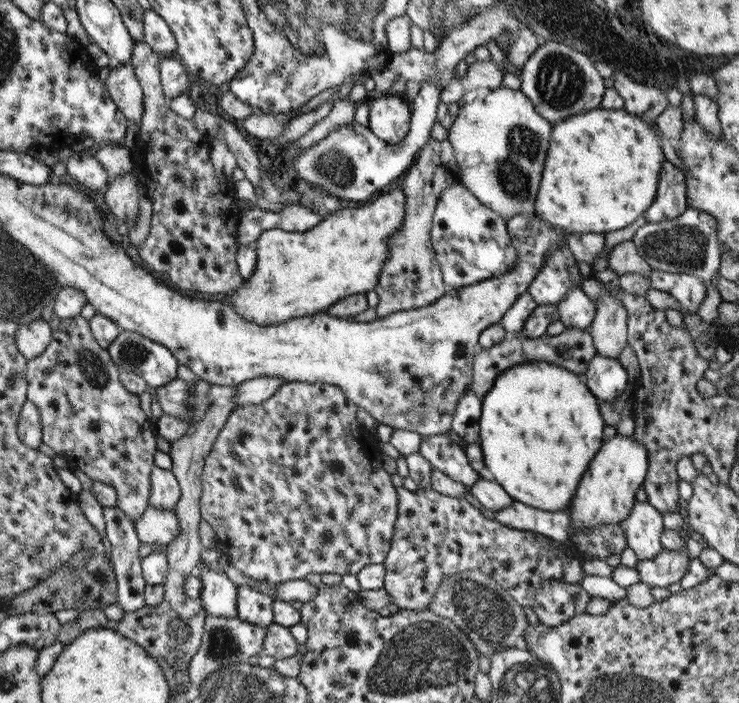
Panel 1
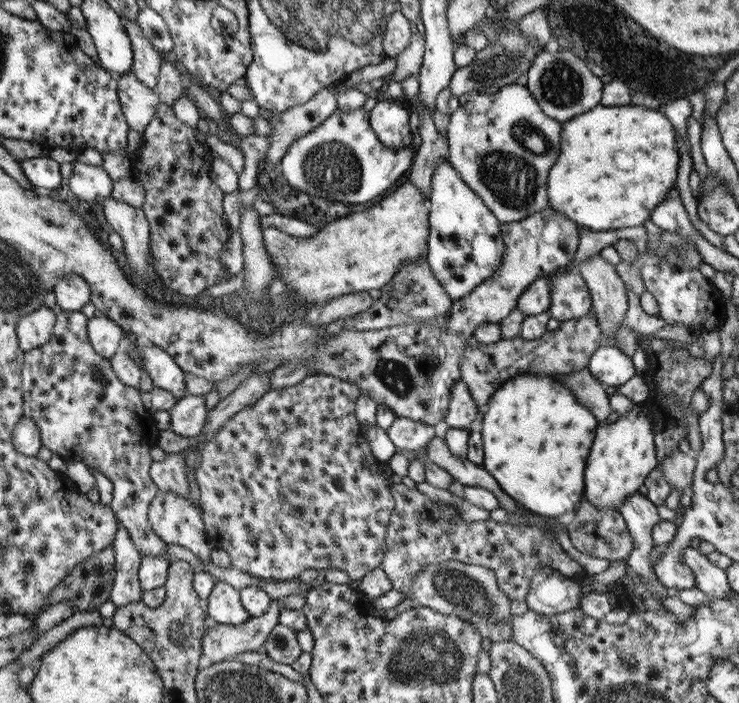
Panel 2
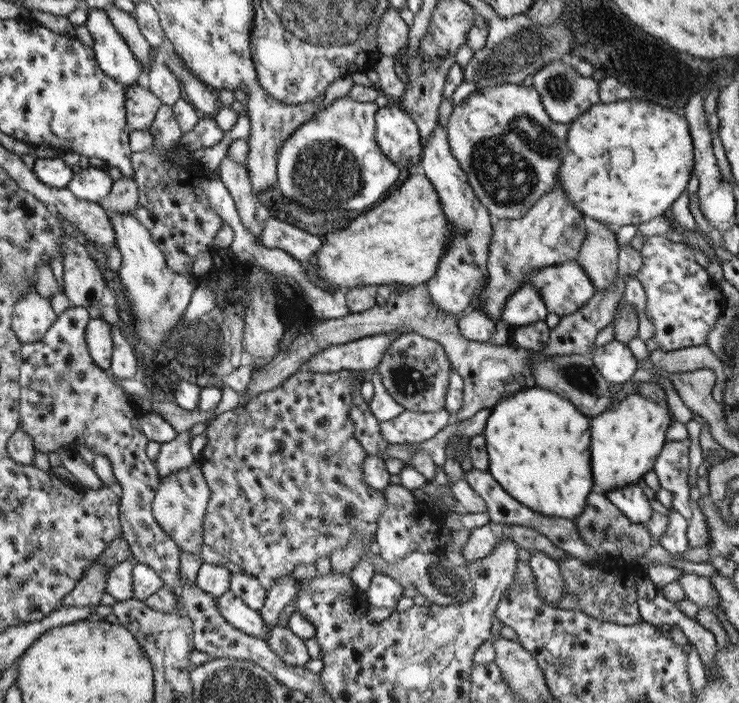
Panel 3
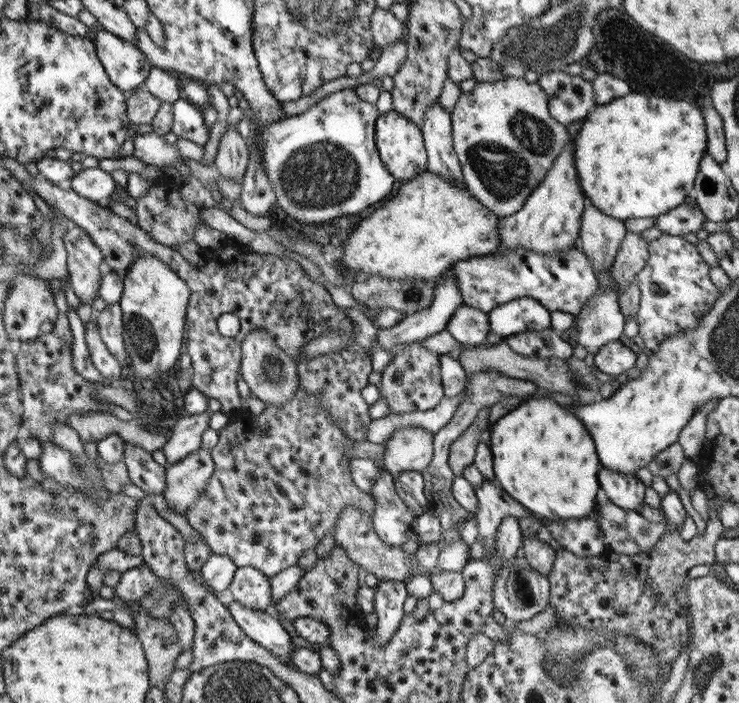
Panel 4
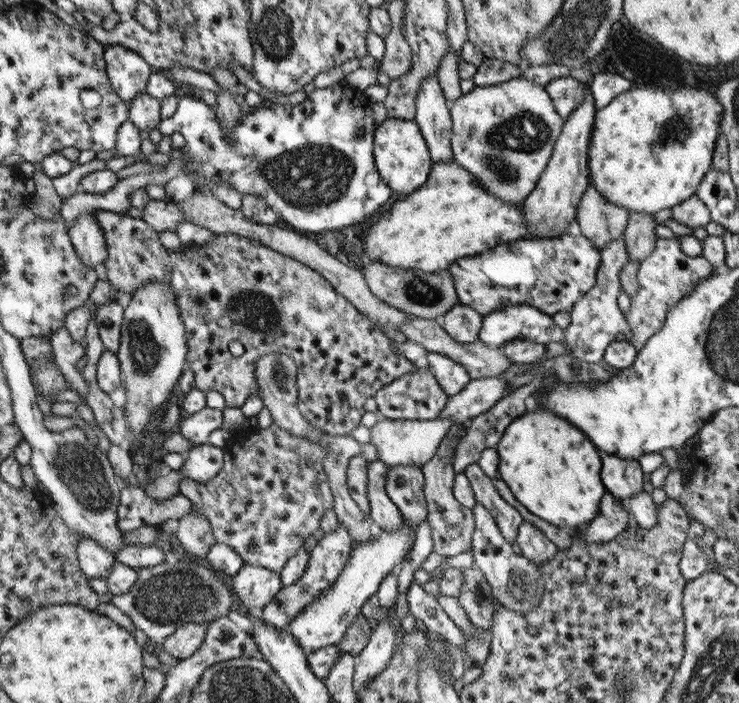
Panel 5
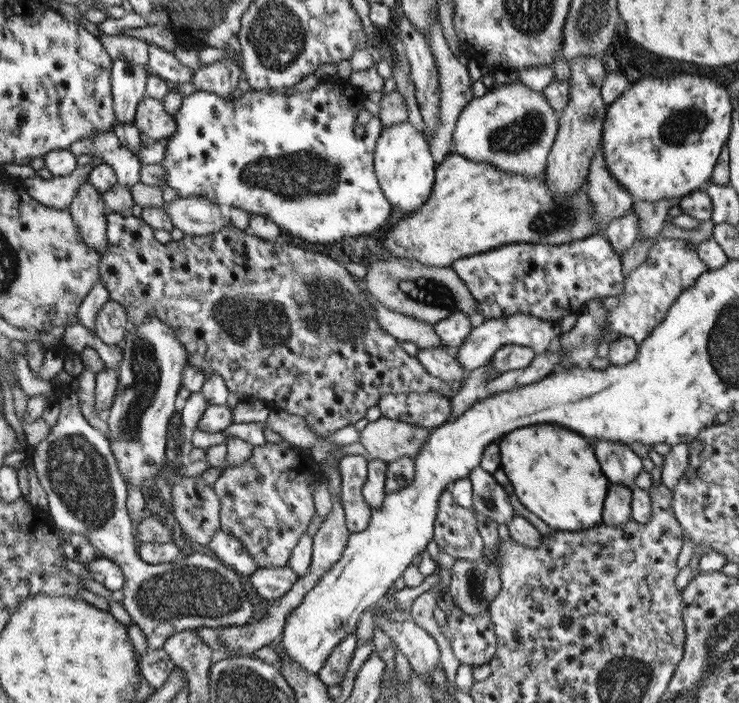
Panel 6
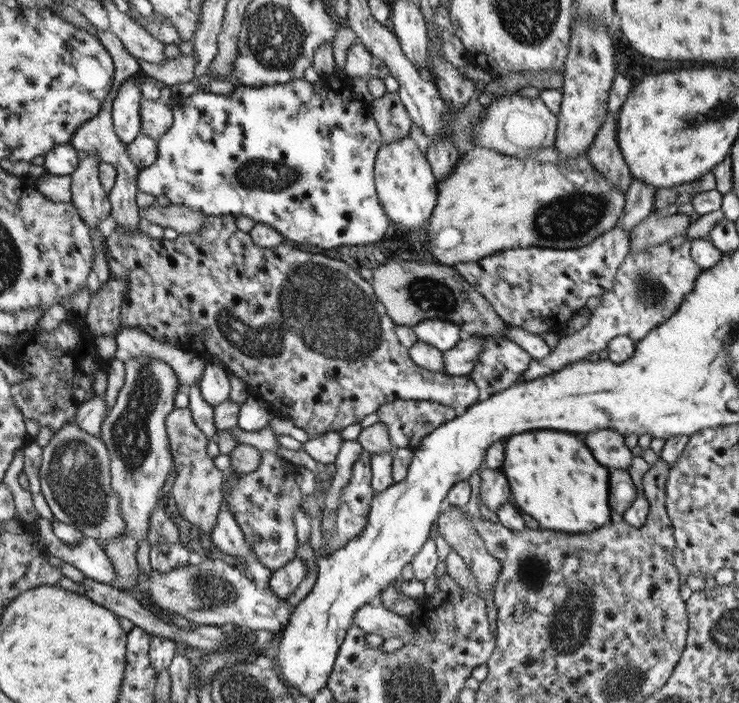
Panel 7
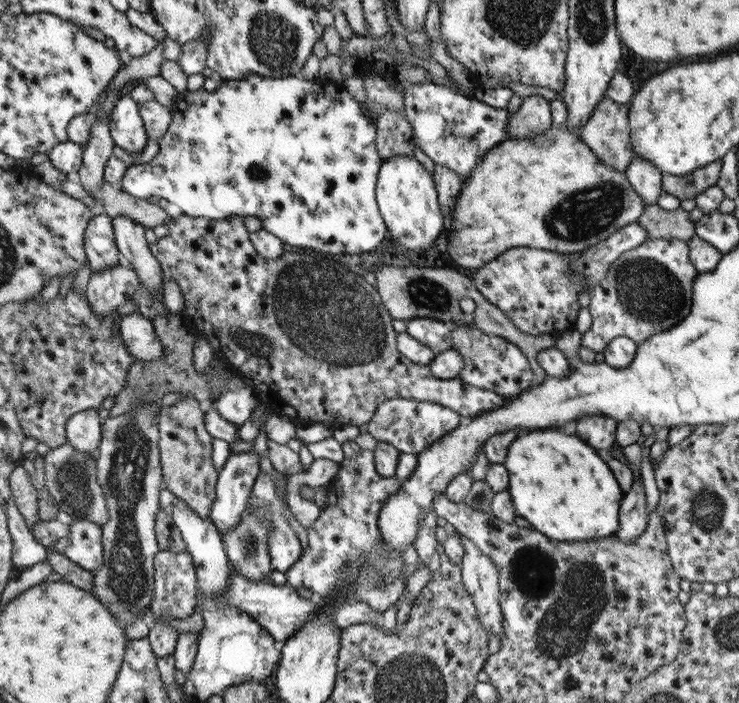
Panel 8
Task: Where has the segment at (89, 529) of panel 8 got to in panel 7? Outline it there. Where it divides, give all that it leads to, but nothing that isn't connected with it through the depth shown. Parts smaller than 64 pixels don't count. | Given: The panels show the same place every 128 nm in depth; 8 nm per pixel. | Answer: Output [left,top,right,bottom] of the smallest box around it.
[35,517,116,584]

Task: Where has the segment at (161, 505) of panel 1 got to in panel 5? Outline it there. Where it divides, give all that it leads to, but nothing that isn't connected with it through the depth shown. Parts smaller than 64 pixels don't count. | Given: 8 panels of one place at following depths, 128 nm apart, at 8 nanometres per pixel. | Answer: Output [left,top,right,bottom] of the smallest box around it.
[176,408,224,447]

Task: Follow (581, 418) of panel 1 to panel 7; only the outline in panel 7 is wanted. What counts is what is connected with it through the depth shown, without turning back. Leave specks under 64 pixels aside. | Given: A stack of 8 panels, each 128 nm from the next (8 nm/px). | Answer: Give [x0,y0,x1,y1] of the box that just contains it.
[502,429,616,535]

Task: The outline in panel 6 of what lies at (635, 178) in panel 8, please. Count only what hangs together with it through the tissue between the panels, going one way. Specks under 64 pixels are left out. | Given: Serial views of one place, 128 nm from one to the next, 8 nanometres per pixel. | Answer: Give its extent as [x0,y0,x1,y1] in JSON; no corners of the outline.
[604,207,640,256]

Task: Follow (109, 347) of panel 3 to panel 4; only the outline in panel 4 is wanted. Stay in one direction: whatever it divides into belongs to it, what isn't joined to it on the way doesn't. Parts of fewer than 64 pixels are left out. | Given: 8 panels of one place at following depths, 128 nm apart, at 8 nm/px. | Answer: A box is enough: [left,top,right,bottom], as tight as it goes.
[84,319,123,385]

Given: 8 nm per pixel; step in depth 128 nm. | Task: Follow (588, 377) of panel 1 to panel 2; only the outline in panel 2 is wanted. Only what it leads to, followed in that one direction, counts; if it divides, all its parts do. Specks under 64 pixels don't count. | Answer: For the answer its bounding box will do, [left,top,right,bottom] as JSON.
[588,343,636,386]

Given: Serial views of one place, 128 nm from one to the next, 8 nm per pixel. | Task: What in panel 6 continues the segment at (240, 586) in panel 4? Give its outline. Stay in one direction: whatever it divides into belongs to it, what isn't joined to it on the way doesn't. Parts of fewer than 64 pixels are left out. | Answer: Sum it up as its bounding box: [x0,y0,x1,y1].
[245,565,300,600]

